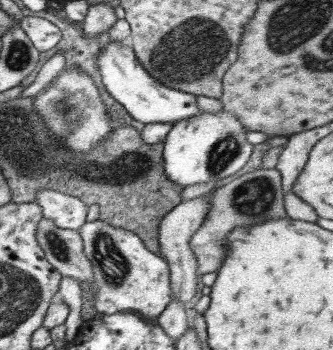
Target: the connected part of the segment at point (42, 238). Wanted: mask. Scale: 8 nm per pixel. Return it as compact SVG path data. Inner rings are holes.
M43 217L36 228L37 244L43 250L45 260L61 275L74 278L78 283L83 280L93 288L92 304L96 299L96 286L92 282L90 262L82 251L82 241L76 230L59 228L51 220Z

